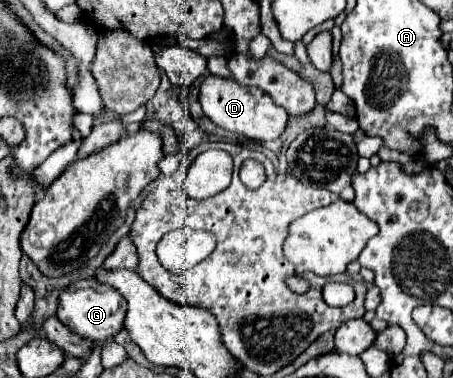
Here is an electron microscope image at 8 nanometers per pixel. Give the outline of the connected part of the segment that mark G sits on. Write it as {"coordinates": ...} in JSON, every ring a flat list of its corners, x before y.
{"coordinates":[[91,278,91,280,77,280,61,292,57,318,69,330,77,332,79,336,89,338,93,342,99,342,99,340,111,340,117,332,123,330,125,312,127,312,125,298,109,284,101,284,99,280]]}

